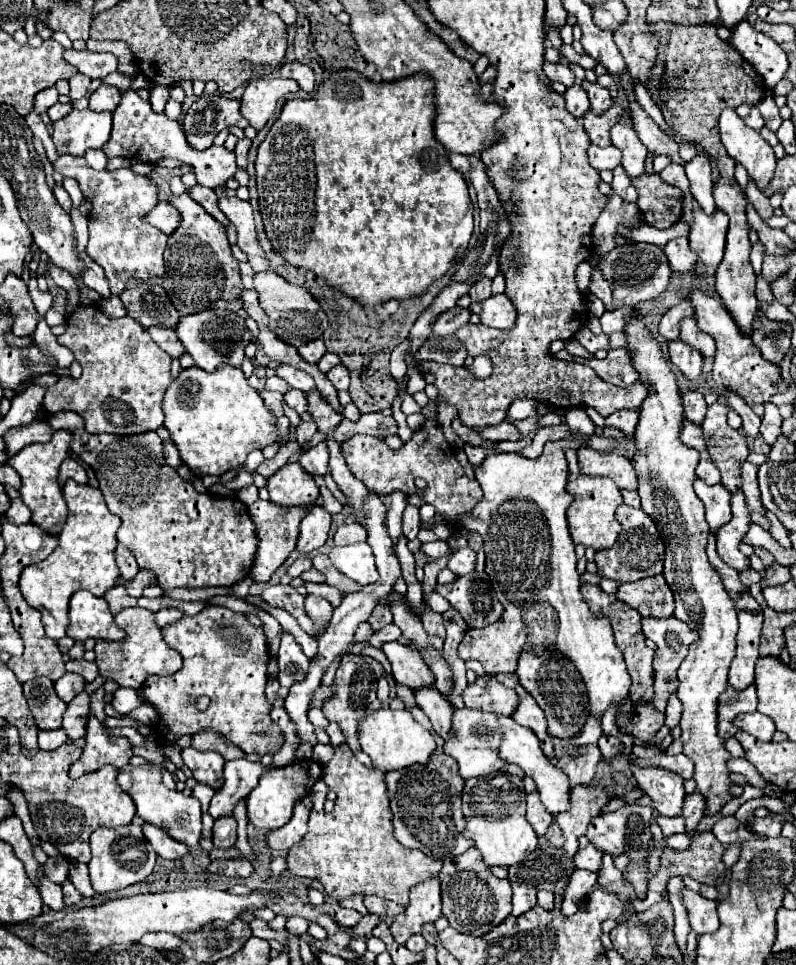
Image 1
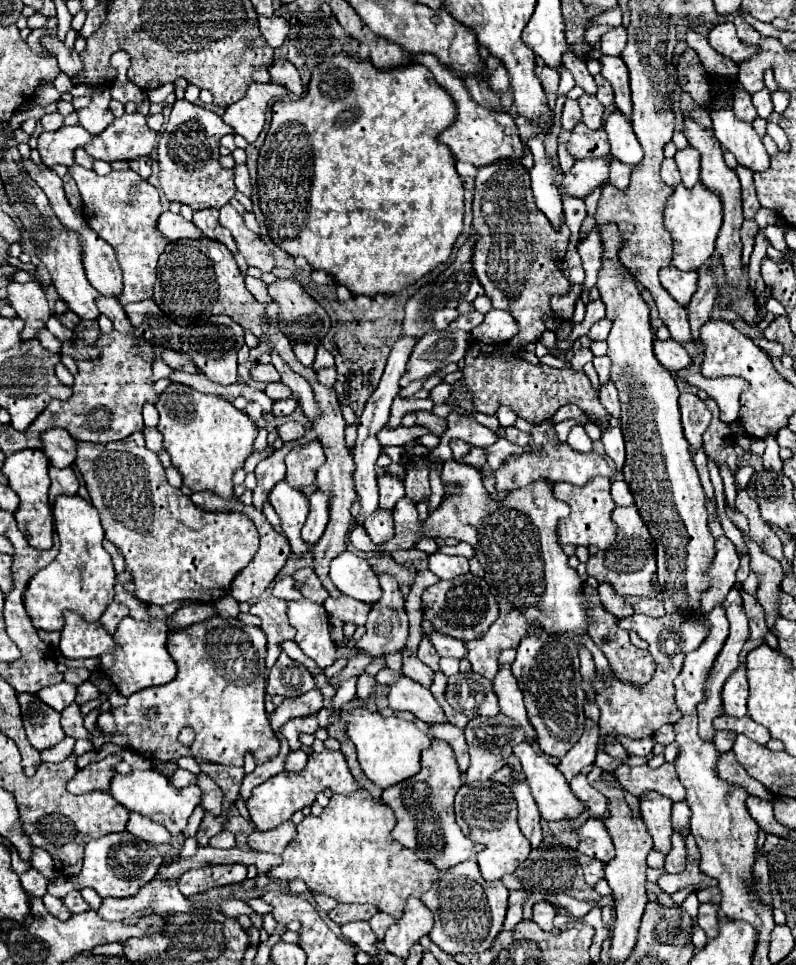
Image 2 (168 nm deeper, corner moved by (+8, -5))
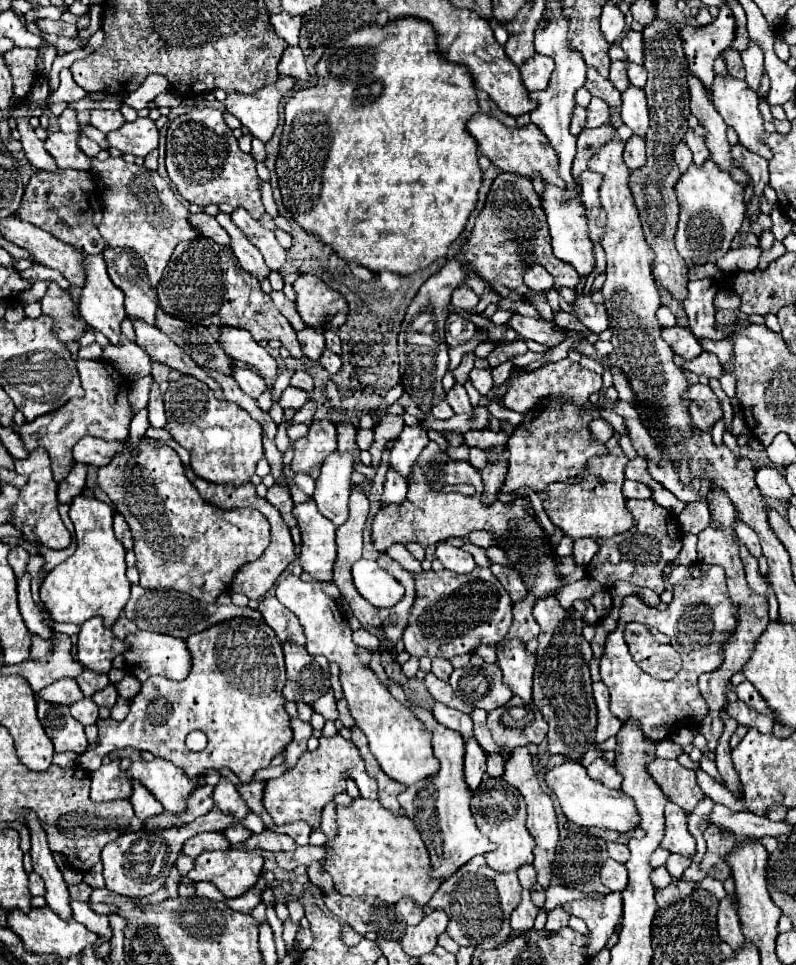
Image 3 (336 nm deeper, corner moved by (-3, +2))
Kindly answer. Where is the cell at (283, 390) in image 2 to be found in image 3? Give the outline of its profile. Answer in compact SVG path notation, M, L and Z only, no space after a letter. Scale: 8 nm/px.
M295 371L293 377L291 377L291 387L299 387L303 391L311 391L313 389L313 379L305 371Z

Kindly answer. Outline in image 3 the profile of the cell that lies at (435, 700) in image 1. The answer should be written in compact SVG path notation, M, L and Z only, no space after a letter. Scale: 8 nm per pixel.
M475 737L465 739L465 779L469 789L477 789L481 783L481 777L485 773L485 761L487 753L481 749Z

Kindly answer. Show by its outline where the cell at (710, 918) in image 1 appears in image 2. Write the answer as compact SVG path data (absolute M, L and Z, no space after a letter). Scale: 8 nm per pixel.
M700 904L698 926L706 932L708 938L718 936L718 904Z

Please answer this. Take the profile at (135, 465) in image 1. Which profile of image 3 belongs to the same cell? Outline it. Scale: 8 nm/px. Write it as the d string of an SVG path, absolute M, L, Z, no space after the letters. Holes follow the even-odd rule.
M141 437L131 449L131 441L123 443L123 449L103 467L99 467L97 485L109 495L115 511L119 511L127 525L131 527L135 541L135 557L137 569L141 575L141 587L145 589L175 589L183 593L191 593L191 597L199 601L215 603L215 599L231 589L233 577L245 563L255 561L269 545L269 523L257 509L231 509L223 511L215 505L209 505L201 499L199 491L185 477L185 467L179 461L179 455L165 443L159 443L151 437ZM119 473L119 481L117 481ZM123 475L123 477L121 477ZM153 525L153 531L147 529ZM157 535L157 537L153 537Z

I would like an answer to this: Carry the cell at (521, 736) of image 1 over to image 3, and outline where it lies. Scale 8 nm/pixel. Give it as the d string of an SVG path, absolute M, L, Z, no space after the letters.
M567 761L563 765L551 767L545 771L545 783L547 787L557 795L559 805L563 809L563 815L581 827L603 827L613 831L629 831L635 829L639 823L639 815L635 813L635 803L629 801L629 797L621 791L611 791L603 783L593 781L587 777L587 771L577 761Z

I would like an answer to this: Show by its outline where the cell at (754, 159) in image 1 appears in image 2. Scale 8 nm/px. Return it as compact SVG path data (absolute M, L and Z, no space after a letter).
M718 108L710 112L712 130L720 140L722 148L730 150L738 164L750 168L752 172L766 172L770 166L770 156L752 128L752 124L734 116L732 108Z

